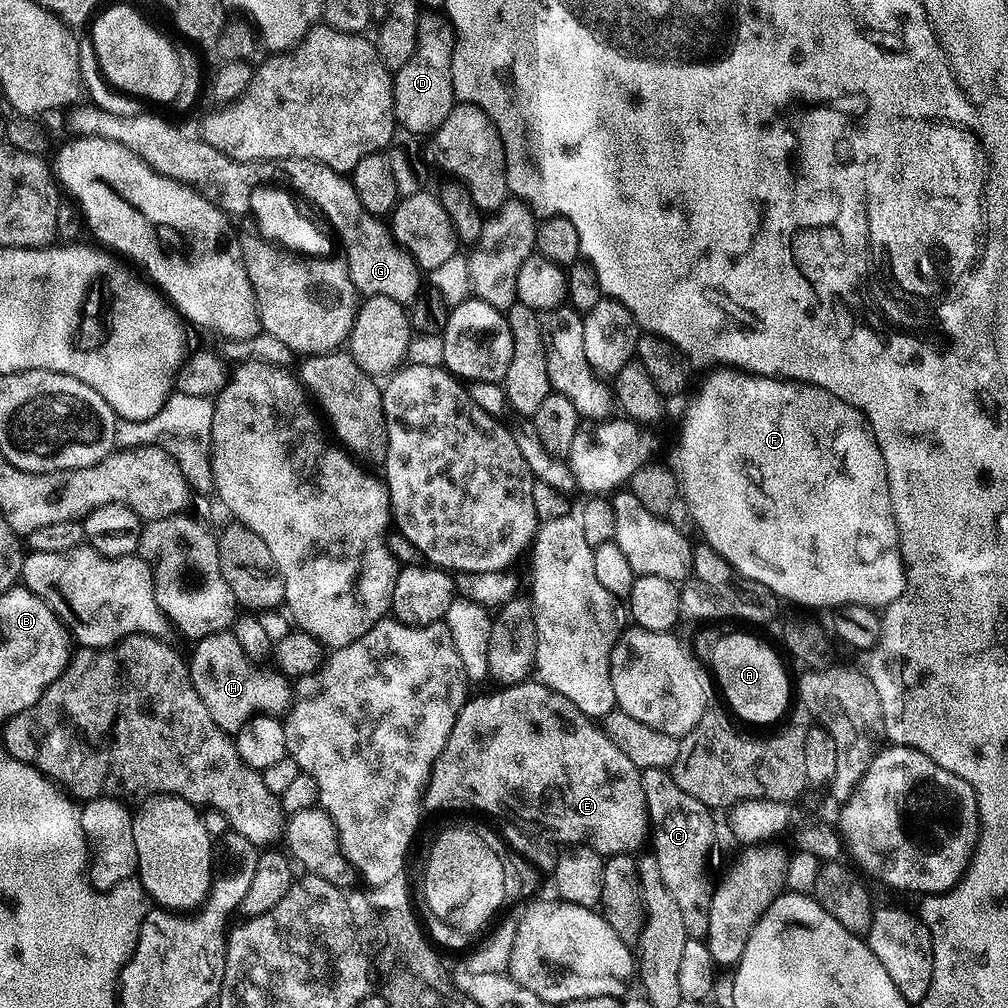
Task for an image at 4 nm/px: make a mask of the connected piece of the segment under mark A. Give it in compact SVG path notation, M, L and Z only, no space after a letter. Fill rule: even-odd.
M725 631L714 646L710 672L715 687L716 684L720 687L725 702L729 704L727 707L737 721L740 719L748 724L772 724L787 710L788 699L794 696L794 688L790 680L788 684L788 672L780 661L781 653L777 652L766 641L748 632Z

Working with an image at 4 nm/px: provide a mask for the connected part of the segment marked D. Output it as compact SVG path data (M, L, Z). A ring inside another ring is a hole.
M436 10L421 11L418 22L418 42L414 54L410 54L410 62L402 66L394 73L392 78L392 97L394 98L394 114L397 125L408 132L425 132L431 134L437 126L450 114L450 110L458 103L454 94L454 82L452 81L452 55L456 45L456 32L447 15Z

